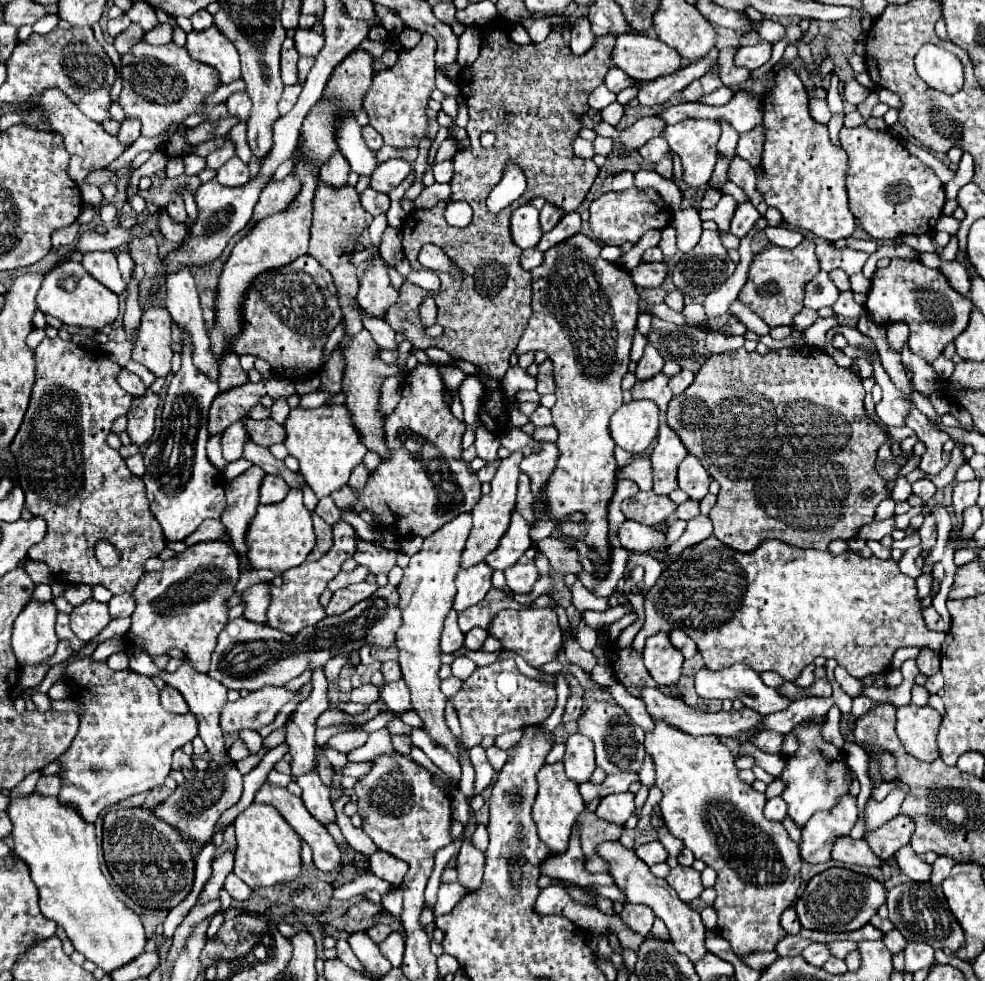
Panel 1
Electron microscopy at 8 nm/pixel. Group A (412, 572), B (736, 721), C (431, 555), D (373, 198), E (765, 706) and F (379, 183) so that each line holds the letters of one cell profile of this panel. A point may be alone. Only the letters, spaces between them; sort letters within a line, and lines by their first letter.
A C
B
D
E
F

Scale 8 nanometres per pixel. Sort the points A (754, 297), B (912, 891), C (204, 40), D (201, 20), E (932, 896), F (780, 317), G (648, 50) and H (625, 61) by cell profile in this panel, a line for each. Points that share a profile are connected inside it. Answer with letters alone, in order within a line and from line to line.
A F
B E
C
D
G H

